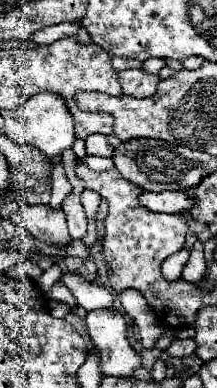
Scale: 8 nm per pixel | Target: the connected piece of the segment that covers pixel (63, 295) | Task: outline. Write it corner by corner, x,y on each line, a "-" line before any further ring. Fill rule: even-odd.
57,280
53,289
50,291
50,299
65,302
71,311
75,312
78,316
85,317
87,312
81,308
74,299
70,290
61,282
61,280

